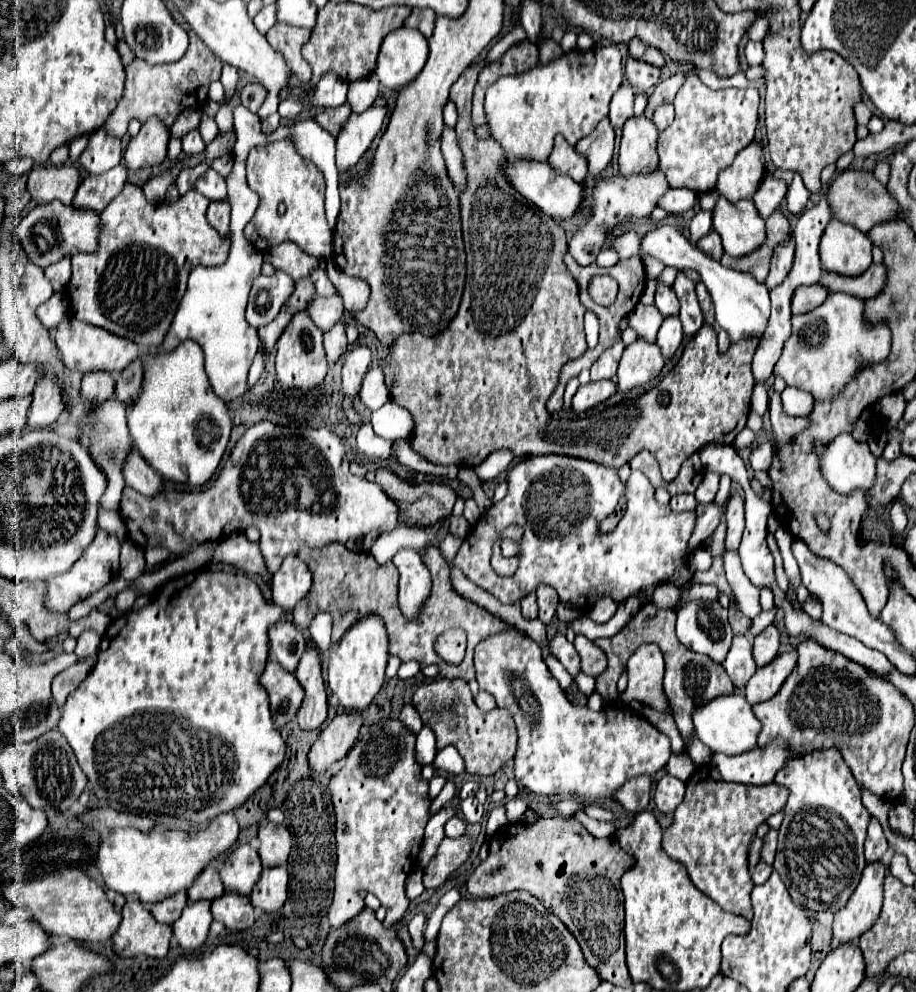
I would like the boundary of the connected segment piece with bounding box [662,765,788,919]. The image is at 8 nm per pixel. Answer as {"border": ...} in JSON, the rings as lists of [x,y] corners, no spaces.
{"border":[[[700,765],[690,781],[682,803],[674,811],[674,823],[664,831],[662,849],[676,861],[684,863],[692,883],[722,909],[750,919],[750,891],[754,887],[746,855],[748,845],[756,837],[756,827],[776,811],[782,811],[788,801],[786,787],[742,785],[718,779],[714,765]]]}

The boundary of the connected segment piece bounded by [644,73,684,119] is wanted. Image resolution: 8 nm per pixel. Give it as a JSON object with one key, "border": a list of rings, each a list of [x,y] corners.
{"border":[[[676,73],[676,75],[672,75],[672,77],[668,77],[666,81],[660,81],[660,83],[656,85],[652,97],[648,99],[648,107],[646,107],[644,115],[650,119],[652,113],[654,113],[654,109],[656,109],[658,105],[662,105],[662,103],[672,103],[674,97],[676,97],[676,93],[678,93],[678,89],[682,87],[682,81],[684,81],[682,73]]]}

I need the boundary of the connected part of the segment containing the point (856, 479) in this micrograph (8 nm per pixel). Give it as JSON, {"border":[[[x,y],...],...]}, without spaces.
{"border":[[[840,435],[830,445],[818,445],[816,451],[820,455],[820,465],[822,465],[822,473],[824,473],[826,481],[838,493],[852,493],[854,489],[868,491],[868,487],[874,485],[876,459],[870,453],[866,443],[858,443],[852,435]]]}

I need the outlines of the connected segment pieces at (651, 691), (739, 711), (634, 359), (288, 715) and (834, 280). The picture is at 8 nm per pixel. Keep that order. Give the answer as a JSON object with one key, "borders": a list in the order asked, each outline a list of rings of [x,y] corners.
{"borders":[[[[642,645],[634,651],[626,665],[628,689],[622,695],[626,703],[640,701],[656,711],[670,711],[668,699],[662,689],[664,659],[658,645]]],[[[742,693],[714,697],[712,701],[708,701],[706,705],[698,707],[692,713],[692,723],[696,737],[700,737],[702,743],[706,743],[714,753],[726,753],[726,755],[740,755],[744,751],[754,749],[760,731],[760,721],[752,713],[752,707]]],[[[638,337],[622,353],[618,365],[618,391],[628,391],[638,385],[646,385],[660,375],[664,367],[664,357],[656,343],[648,343]]],[[[276,661],[266,663],[266,669],[260,677],[270,701],[270,713],[278,727],[292,721],[298,713],[298,707],[304,699],[304,689],[298,685],[294,673],[286,673]]],[[[872,263],[870,269],[858,277],[844,277],[836,273],[824,273],[820,279],[824,287],[830,291],[844,291],[858,299],[872,299],[882,293],[882,285],[886,285],[886,265]]]]}

